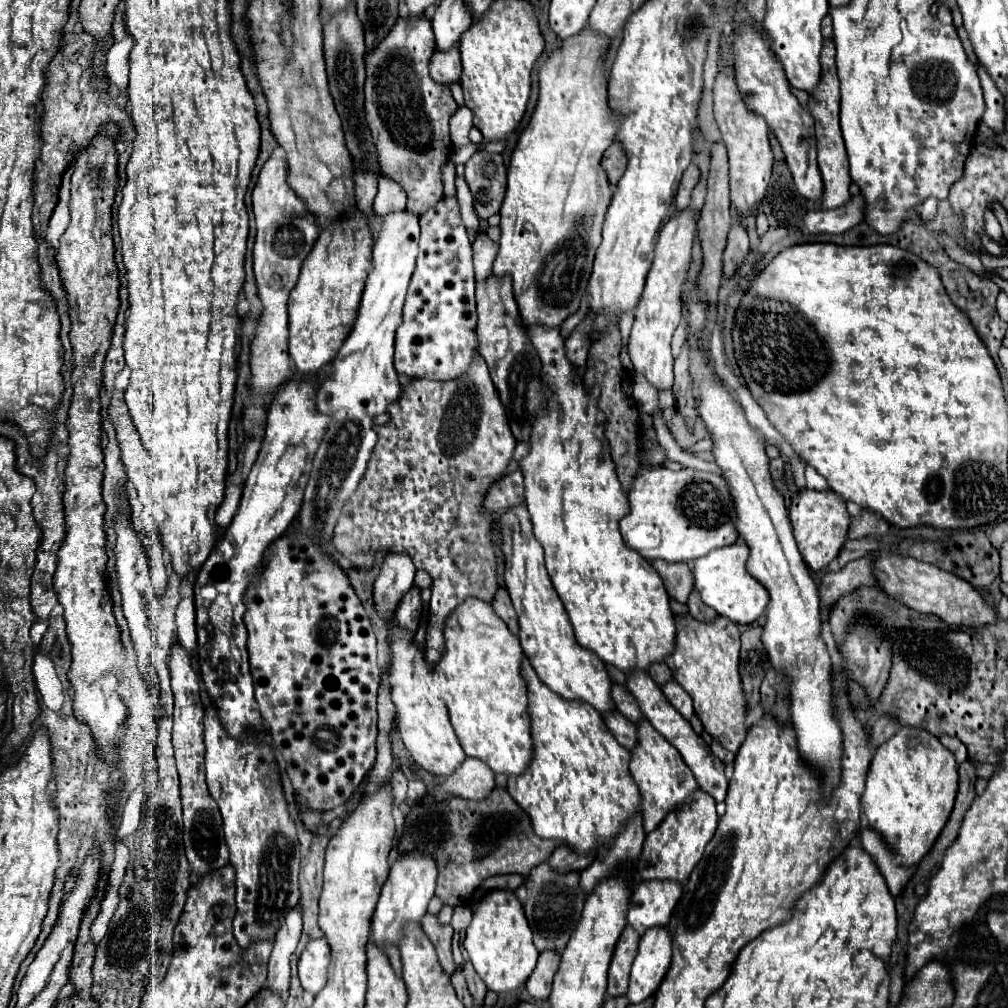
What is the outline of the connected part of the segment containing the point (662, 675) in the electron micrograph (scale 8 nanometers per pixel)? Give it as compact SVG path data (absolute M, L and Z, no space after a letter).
M654 664L654 668L650 668L650 678L658 684L658 686L664 686L666 682L672 680L672 672L666 664Z

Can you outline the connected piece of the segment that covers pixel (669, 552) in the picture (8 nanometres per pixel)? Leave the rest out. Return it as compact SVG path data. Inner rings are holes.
M652 466L644 468L628 490L630 512L620 520L622 538L646 560L690 562L714 548L734 544L736 512L726 482L718 474L682 468L678 472Z

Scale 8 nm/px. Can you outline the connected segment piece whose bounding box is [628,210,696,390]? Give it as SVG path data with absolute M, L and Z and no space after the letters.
M684 210L674 214L664 228L660 230L660 238L654 248L654 262L646 278L646 288L642 300L636 308L636 320L630 334L628 352L634 364L634 370L642 374L656 390L670 390L672 388L672 354L670 354L670 340L674 330L682 320L680 312L680 288L686 274L686 266L690 264L690 252L694 244L694 228L696 220L692 210Z

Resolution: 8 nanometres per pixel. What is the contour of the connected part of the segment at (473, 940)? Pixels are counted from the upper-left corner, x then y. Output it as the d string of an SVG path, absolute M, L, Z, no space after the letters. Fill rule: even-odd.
M494 890L482 900L482 904L474 912L474 918L466 930L464 948L470 956L470 962L474 964L476 974L484 980L488 990L512 992L522 984L526 984L528 976L536 968L538 950L532 944L532 932L530 932L528 920L514 892Z

